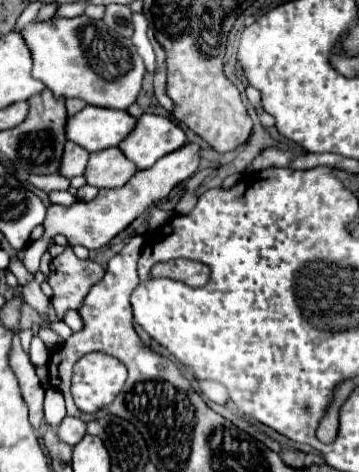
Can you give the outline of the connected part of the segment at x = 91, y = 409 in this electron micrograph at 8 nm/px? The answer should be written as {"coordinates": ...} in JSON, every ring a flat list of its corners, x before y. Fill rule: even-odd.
{"coordinates":[[91,353,75,365,71,393,83,413,97,413,107,407,123,389,127,369,119,360,103,353]]}

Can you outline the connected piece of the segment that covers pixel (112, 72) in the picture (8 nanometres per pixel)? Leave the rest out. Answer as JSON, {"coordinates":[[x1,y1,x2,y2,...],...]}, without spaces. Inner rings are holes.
{"coordinates":[[85,15,63,19,53,17,47,21,31,21,23,29,19,29,23,41,27,43,33,59,33,77,43,81,55,97,79,97,87,101,89,105,97,107,109,107,109,109,127,109,131,103,135,103,137,93,141,89,141,79,145,73,143,61,133,45,131,39,119,35,117,31,109,29,101,19,89,19]]}

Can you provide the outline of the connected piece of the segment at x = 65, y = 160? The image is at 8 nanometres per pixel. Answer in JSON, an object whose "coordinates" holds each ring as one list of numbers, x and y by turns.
{"coordinates":[[65,143,61,165,59,165,59,175,67,177,67,179,83,175,85,167,87,167,87,159,89,159,89,151,83,151,83,147,79,147,75,143]]}

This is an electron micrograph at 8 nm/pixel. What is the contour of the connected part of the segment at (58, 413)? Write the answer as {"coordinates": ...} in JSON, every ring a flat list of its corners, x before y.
{"coordinates":[[49,387,45,393,45,423,51,427,57,427,65,417,65,403,61,391,55,391,55,387]]}

